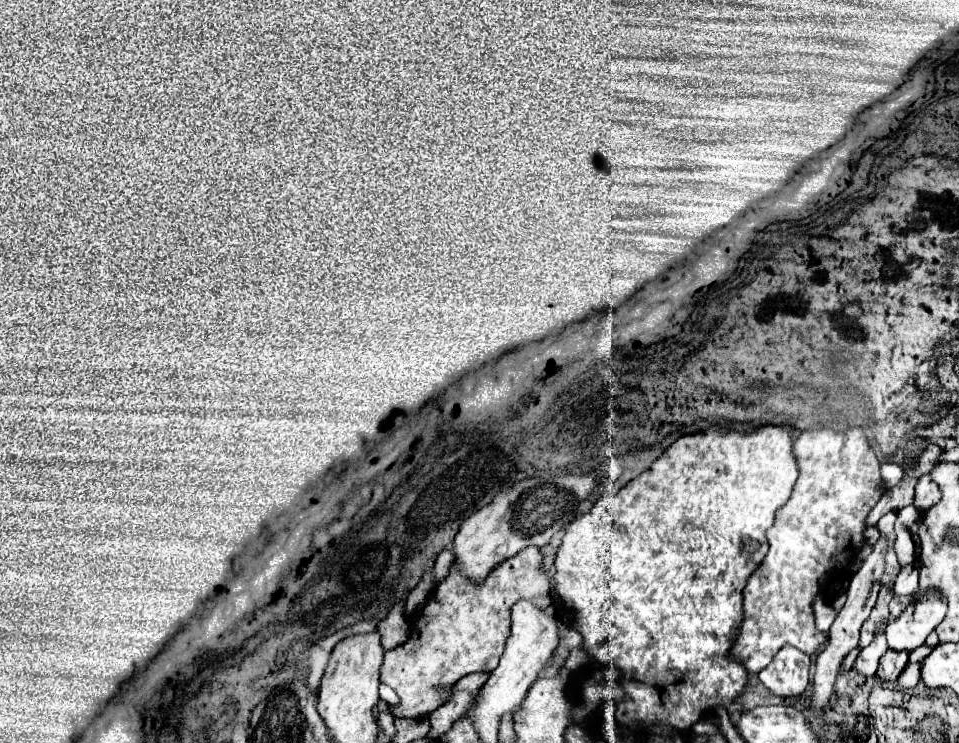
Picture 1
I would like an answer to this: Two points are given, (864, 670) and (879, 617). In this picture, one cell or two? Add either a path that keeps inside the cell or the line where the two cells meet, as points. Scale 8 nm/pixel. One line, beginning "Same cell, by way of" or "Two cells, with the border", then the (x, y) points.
Two cells, with the border (860, 649), (869, 646), (869, 644), (871, 644), (871, 642), (873, 642), (874, 639), (876, 639), (876, 635), (878, 635), (878, 633), (883, 630)

